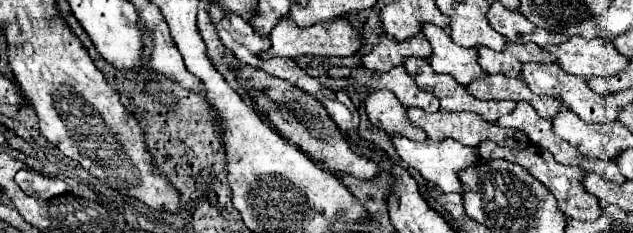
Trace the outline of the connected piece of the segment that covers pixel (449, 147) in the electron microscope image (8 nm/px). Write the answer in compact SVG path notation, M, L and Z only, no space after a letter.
M396 136L396 138L392 138L392 142L394 142L394 148L396 148L398 156L408 166L412 166L414 170L418 170L424 180L428 180L430 184L442 188L444 192L458 192L458 194L464 194L466 192L466 188L464 188L462 180L458 178L458 174L476 162L476 158L478 158L476 148L466 148L464 144L460 144L456 140L444 140L444 142L432 142L432 140L428 140L428 142L412 142L412 140L404 138L404 136Z

